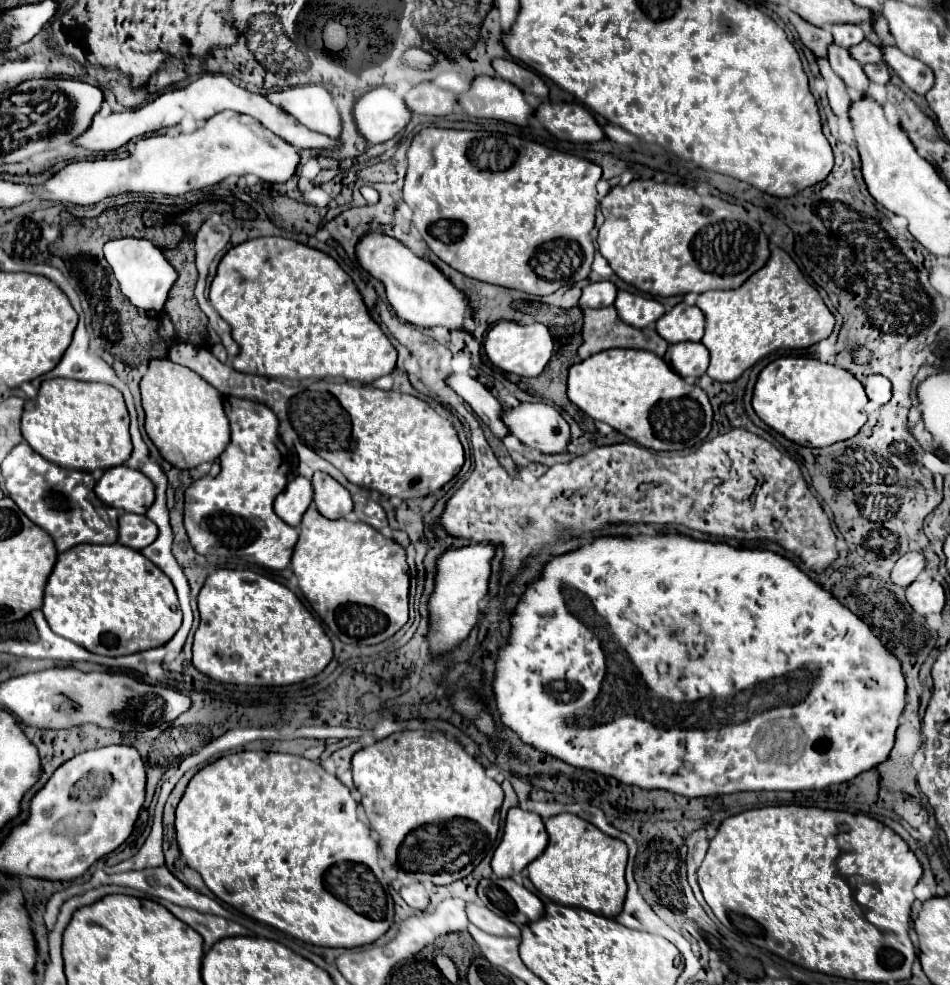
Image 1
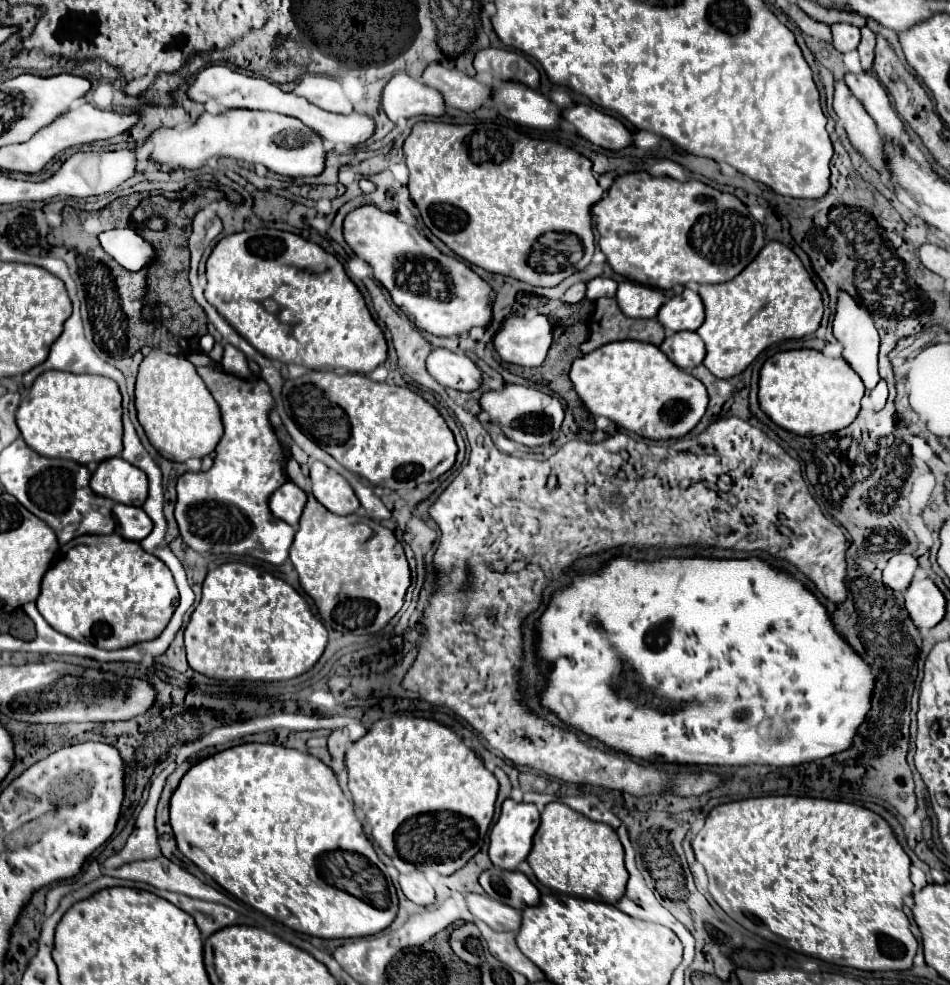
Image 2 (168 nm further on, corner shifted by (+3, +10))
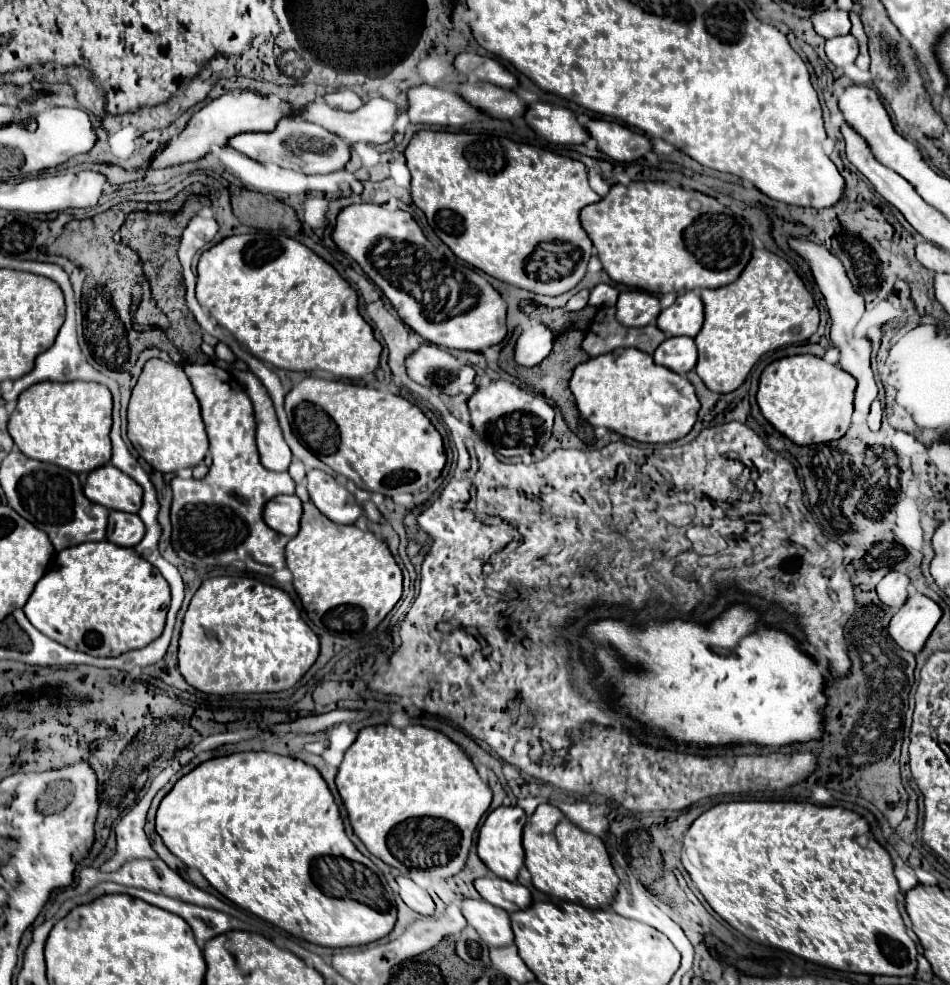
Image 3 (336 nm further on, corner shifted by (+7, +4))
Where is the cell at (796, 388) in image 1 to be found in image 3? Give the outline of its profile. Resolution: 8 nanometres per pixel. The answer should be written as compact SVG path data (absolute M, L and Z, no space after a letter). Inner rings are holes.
M793 355L793 357L777 359L765 367L759 379L757 403L763 417L781 435L785 435L797 445L811 445L811 443L835 441L847 433L851 423L851 413L853 413L853 395L855 395L855 379L839 365L831 365L825 359L819 359L815 355Z

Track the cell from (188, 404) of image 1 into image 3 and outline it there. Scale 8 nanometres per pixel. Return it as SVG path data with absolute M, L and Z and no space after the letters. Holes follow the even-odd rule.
M149 359L129 401L127 437L137 453L161 473L195 467L203 461L209 449L209 439L199 411L199 401L183 369L175 363Z

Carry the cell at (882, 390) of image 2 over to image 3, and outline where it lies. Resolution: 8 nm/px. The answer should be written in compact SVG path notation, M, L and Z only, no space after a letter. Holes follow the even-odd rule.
M875 401L871 405L871 413L869 413L869 419L867 419L867 425L869 425L871 431L877 431L881 427L881 415L883 415L881 405L879 405L879 401Z

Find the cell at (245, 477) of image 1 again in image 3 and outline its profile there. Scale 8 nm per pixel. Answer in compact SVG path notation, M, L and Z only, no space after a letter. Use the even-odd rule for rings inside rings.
M211 363L185 365L183 369L185 369L185 375L189 377L193 391L201 405L201 417L207 427L209 445L211 445L209 451L211 451L213 463L209 467L209 473L199 481L181 479L181 477L175 477L171 481L171 489L173 489L171 519L175 523L175 531L171 537L173 549L177 551L177 555L183 561L193 563L193 565L201 563L201 565L211 565L211 567L217 567L217 565L225 567L235 561L243 561L243 563L249 563L249 565L245 565L245 569L251 573L273 575L277 569L285 567L283 551L285 551L285 545L289 539L265 525L263 507L275 495L293 495L295 483L289 477L289 473L267 471L261 465L257 445L255 445L255 427L257 425L255 425L255 415L253 415L253 403L251 403L247 391L243 387L239 387L235 377L231 373L227 373L225 369L211 365Z

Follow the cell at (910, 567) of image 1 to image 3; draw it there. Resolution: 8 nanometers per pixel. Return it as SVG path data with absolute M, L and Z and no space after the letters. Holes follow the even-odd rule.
M891 571L877 585L877 595L879 595L883 605L887 605L887 607L897 611L907 601L907 585L909 585L907 575L903 575L899 571Z

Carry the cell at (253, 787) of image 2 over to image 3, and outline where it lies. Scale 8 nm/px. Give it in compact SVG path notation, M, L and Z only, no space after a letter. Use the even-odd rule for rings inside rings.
M233 753L227 757L215 757L209 759L205 763L201 763L199 767L195 767L191 773L187 773L185 777L181 777L175 787L163 797L163 801L157 807L157 815L155 815L155 829L161 835L165 847L177 855L185 865L195 867L203 873L203 877L221 893L225 895L229 901L233 901L235 905L255 913L257 917L285 929L287 933L305 939L309 943L321 945L321 947L353 947L353 945L367 945L371 941L377 941L385 935L391 933L395 919L397 919L397 907L395 907L395 899L393 893L389 891L389 887L383 887L379 875L377 875L377 867L363 857L357 847L349 841L349 837L345 835L345 827L343 827L343 819L339 815L339 807L333 801L333 795L327 787L327 783L323 781L321 773L299 761L293 757L283 757L283 755L273 755L273 753Z

